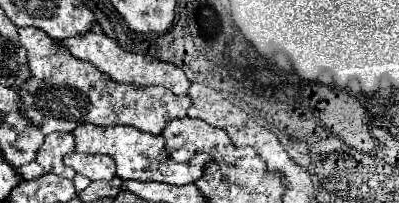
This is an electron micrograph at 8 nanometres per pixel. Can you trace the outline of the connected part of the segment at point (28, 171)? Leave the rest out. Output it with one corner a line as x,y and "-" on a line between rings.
31,162
31,164
25,164
19,168
19,174
23,174
25,180
33,180
33,178
39,178
41,174
45,174
45,170
37,164
37,162

